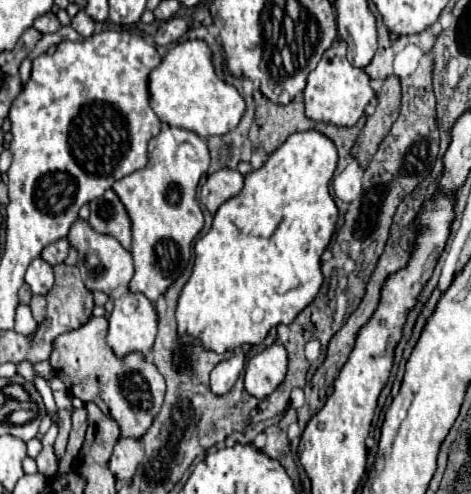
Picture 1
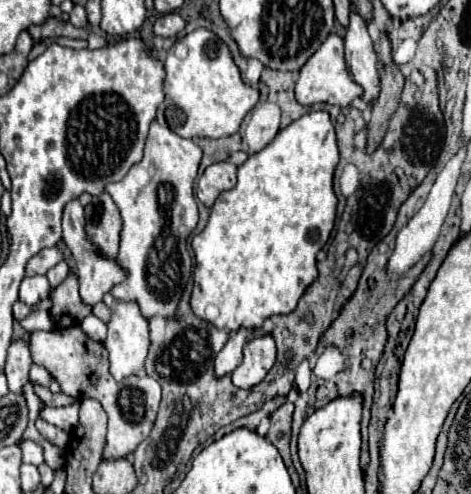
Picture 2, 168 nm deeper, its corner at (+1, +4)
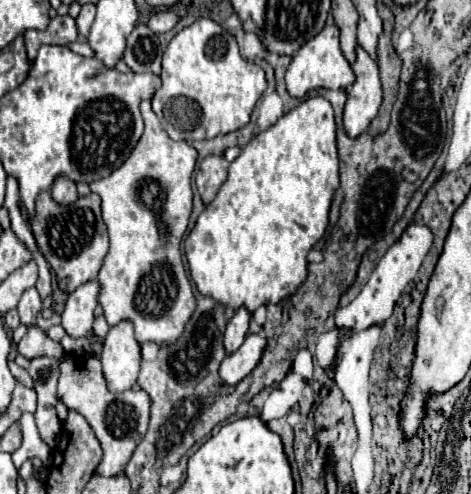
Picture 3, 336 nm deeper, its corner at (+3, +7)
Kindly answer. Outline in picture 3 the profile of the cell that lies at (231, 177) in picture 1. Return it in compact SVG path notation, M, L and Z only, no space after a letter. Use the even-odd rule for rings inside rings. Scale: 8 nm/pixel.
M206 156L200 164L200 172L206 180L204 192L200 192L200 196L204 204L210 204L228 176L228 162L224 156Z

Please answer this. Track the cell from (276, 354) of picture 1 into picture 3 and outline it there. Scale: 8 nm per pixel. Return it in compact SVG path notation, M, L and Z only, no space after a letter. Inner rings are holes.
M248 334L244 344L236 352L226 354L226 358L222 360L220 378L226 384L238 384L244 376L248 376L256 368L264 348L266 348L266 338L262 334Z

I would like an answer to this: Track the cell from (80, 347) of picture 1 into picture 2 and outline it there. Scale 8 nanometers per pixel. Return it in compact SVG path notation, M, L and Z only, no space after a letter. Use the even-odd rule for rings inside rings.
M80 325L70 329L34 331L30 335L30 351L34 355L34 363L44 365L60 383L62 393L74 399L94 397L100 401L108 413L108 443L104 449L104 459L126 457L138 447L142 439L146 439L146 435L150 435L162 397L160 383L146 373L116 381L108 371L108 351L104 343L86 335Z

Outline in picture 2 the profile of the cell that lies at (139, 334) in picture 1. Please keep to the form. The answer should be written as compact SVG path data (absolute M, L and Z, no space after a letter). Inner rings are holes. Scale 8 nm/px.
M118 301L112 317L108 321L108 337L104 341L108 353L110 353L110 373L114 379L122 381L126 375L140 373L144 367L144 359L148 355L150 347L150 331L148 331L148 319L140 313L140 307L136 301Z

